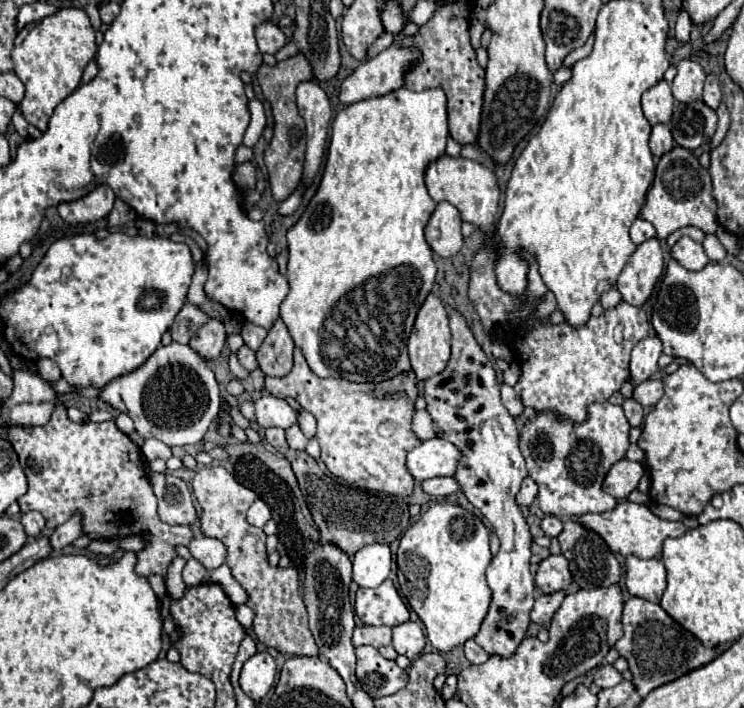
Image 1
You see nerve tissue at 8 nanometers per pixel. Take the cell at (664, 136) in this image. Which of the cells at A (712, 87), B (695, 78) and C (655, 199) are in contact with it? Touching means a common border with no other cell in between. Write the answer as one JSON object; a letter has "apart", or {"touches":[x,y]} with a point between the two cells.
{"A":"apart","B":"apart","C":{"touches":[666,152]}}

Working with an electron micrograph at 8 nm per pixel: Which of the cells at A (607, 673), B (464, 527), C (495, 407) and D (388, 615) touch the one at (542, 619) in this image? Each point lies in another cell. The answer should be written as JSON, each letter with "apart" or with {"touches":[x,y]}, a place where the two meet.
{"A":"apart","B":"apart","C":{"touches":[531,610]},"D":"apart"}

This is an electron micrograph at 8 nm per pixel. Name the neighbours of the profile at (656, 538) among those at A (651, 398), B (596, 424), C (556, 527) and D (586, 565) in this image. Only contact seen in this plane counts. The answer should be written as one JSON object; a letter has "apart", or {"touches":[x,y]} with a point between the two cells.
{"A":"apart","B":{"touches":[599,512]},"C":"apart","D":{"touches":[598,534]}}

